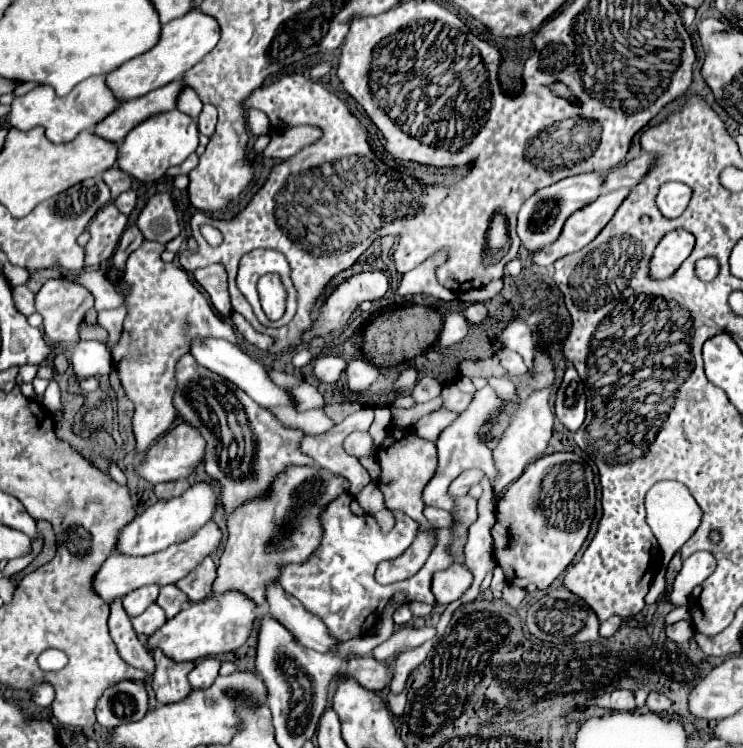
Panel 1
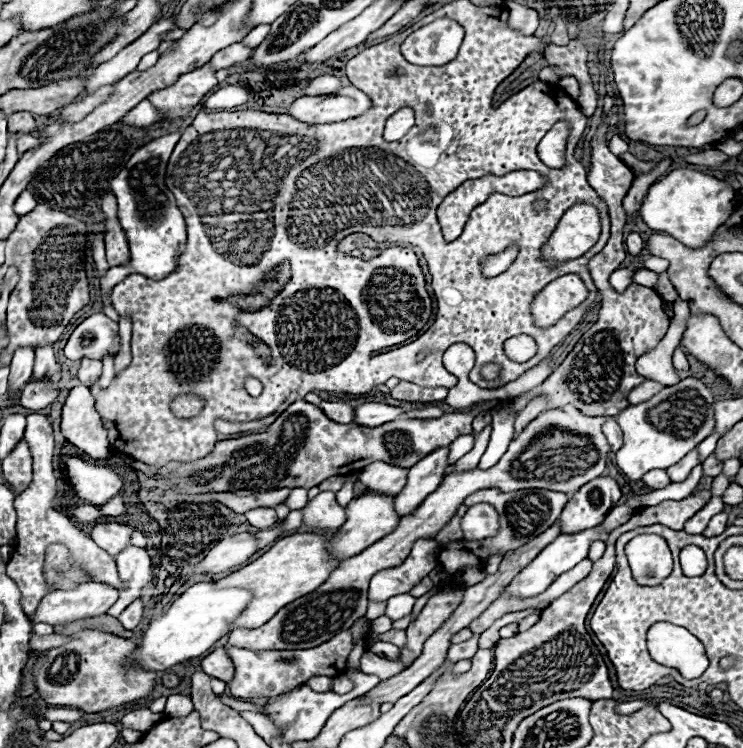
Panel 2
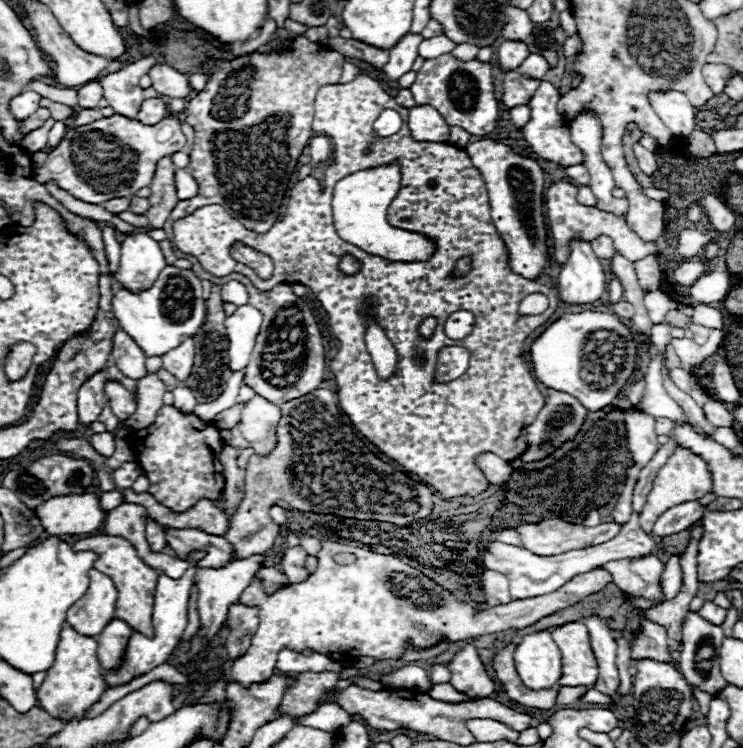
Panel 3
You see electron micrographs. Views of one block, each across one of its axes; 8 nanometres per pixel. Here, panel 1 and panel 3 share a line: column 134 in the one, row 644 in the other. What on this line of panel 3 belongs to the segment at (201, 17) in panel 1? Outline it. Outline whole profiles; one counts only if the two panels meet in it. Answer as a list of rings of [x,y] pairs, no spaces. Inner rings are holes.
[[[64,624],[64,632],[60,634],[60,644],[56,646],[56,660],[52,668],[48,668],[42,686],[36,690],[38,706],[46,710],[50,716],[60,720],[82,720],[84,712],[102,696],[106,690],[106,682],[102,680],[102,666],[96,656],[98,642],[90,636],[78,634],[68,624]]]

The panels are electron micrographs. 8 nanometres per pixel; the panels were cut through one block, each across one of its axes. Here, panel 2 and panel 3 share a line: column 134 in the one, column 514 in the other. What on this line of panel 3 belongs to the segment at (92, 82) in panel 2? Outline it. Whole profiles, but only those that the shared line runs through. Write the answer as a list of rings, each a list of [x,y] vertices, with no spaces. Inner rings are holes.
[[[504,40],[500,46],[498,46],[498,62],[500,62],[500,68],[504,70],[504,72],[508,72],[508,70],[516,70],[522,62],[524,62],[524,58],[528,56],[530,52],[528,52],[528,46],[526,46],[526,42],[522,42],[522,40]]]

